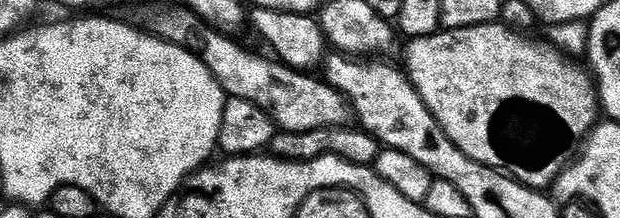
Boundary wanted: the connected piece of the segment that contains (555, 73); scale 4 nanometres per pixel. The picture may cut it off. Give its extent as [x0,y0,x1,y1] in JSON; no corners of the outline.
[403,21,599,189]

